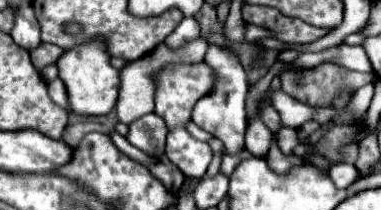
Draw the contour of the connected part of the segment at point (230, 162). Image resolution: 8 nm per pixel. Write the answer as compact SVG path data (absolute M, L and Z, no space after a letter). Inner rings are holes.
M246 149L245 151L243 151L243 153L241 153L241 155L237 156L224 155L220 166L220 172L229 177L233 173L235 167L239 164L239 161L250 157L252 157L252 154Z

